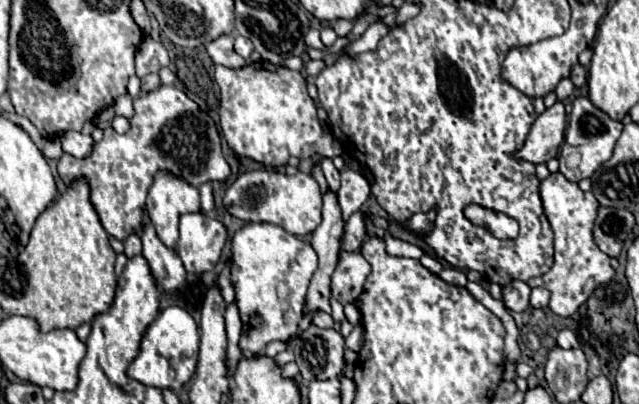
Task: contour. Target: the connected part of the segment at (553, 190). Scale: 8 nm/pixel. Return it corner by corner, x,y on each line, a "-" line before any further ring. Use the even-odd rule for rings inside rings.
561,172
549,174
541,182
539,190
543,200
543,210
555,232
555,264
547,274
531,278
527,284
531,288
535,286
547,288
551,292
549,308
559,316
571,316
593,294
593,290
599,284
609,282
615,276
615,270
609,264
611,258
603,254
593,240
593,222
595,222
599,204
593,192
583,192
577,184
565,180

